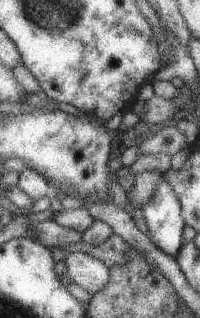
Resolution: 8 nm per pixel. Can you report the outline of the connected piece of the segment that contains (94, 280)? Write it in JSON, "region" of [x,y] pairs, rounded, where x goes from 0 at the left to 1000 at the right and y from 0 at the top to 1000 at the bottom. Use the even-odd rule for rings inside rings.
{"region":[[[410,792],[330,796],[325,874],[425,909],[455,928],[500,915],[545,881],[545,846],[515,821]]]}

